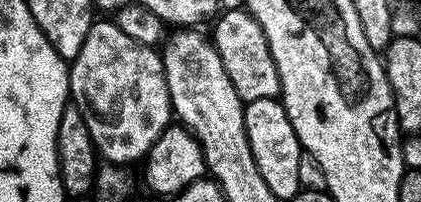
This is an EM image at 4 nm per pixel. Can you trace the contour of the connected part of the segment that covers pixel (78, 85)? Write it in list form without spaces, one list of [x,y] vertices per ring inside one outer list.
[[[96,20],[85,35],[85,43],[81,51],[75,56],[74,61],[70,62],[69,72],[71,74],[70,96],[74,104],[85,106],[86,112],[83,118],[89,127],[89,135],[93,139],[98,156],[104,162],[116,167],[127,167],[130,161],[142,162],[155,140],[173,121],[171,96],[169,87],[165,83],[160,50],[137,43],[137,39],[129,39],[129,35],[125,35],[125,31],[121,31],[121,27],[117,27],[114,20]]]

